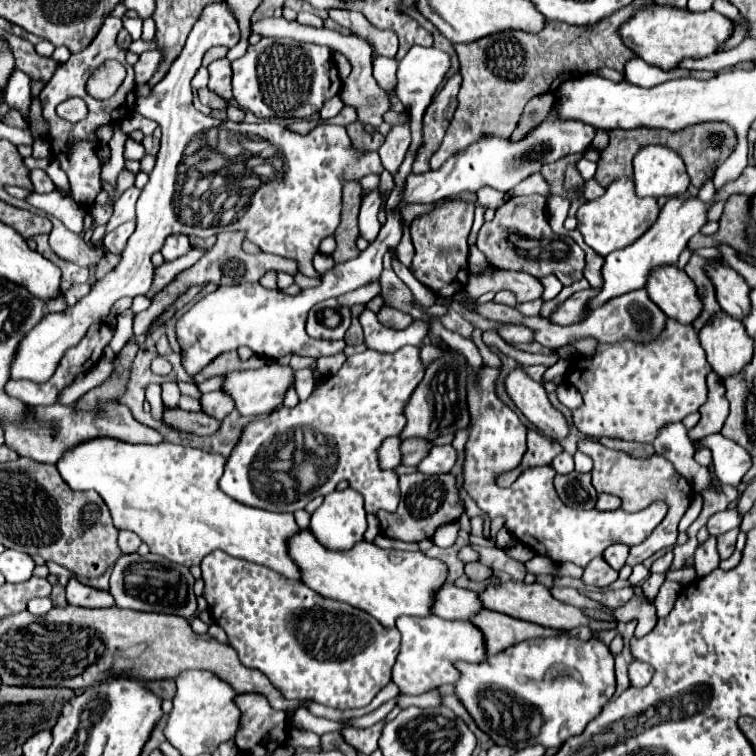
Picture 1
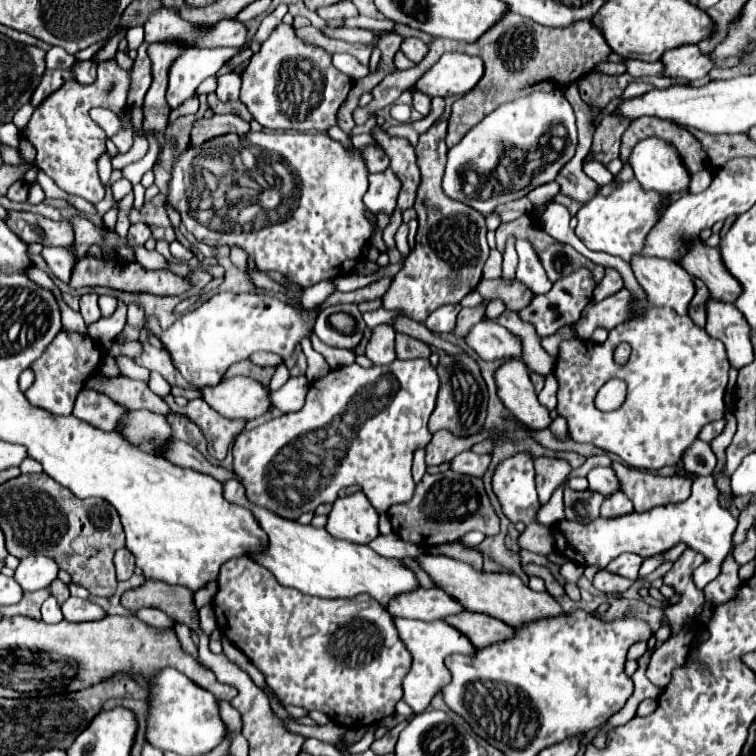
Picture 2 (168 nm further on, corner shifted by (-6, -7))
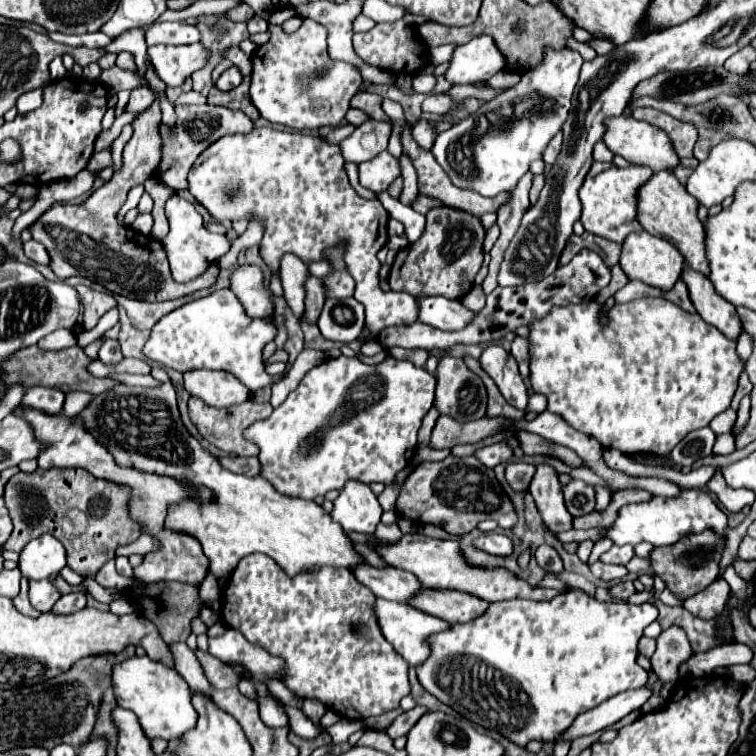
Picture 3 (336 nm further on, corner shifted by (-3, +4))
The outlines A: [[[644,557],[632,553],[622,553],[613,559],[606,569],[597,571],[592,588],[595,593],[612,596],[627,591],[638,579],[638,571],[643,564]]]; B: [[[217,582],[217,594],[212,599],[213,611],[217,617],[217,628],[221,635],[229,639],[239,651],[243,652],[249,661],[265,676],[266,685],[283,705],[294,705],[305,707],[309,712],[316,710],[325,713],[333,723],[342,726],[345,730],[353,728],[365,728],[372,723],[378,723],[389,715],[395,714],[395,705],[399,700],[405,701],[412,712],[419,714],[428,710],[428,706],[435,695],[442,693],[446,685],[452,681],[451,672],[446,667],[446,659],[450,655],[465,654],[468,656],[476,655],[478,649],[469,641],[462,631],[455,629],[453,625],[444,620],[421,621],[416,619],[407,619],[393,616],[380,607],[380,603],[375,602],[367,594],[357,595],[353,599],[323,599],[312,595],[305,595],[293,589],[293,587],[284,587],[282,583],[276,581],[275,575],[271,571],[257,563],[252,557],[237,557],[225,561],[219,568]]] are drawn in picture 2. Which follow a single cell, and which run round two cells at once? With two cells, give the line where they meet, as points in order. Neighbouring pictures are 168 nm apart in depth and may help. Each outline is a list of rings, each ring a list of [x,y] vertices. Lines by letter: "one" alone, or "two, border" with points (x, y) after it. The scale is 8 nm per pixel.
A: two, border (606, 567), (608, 570), (625, 576), (633, 582)
B: two, border (394, 618), (393, 622), (398, 636), (411, 655), (410, 668), (402, 680), (402, 699)

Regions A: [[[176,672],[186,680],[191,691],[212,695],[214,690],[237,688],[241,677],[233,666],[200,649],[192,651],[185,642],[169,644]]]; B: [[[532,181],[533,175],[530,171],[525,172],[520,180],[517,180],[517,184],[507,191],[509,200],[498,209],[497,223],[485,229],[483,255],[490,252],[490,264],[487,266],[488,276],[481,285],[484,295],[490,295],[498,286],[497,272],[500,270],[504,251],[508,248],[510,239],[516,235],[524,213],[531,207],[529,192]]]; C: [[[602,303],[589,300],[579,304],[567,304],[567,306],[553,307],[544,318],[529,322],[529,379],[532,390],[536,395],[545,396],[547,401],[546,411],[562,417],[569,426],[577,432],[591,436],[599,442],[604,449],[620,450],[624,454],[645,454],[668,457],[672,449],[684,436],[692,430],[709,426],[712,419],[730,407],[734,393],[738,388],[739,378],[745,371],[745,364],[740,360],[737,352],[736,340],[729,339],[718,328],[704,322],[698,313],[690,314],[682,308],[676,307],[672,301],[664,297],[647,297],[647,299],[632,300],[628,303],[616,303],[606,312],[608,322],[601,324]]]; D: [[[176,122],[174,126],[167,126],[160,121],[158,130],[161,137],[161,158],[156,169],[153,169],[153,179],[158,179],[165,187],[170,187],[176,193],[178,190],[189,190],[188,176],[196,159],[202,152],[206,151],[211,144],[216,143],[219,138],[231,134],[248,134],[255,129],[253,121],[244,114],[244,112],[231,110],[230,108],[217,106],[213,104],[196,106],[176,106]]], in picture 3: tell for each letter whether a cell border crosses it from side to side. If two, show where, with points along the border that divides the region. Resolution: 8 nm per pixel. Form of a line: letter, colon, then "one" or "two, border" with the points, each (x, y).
A: two, border (195, 651), (204, 675), (214, 689)
B: two, border (497, 222), (499, 235), (490, 251)
C: one
D: one

